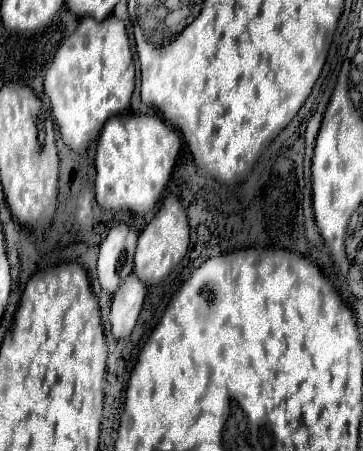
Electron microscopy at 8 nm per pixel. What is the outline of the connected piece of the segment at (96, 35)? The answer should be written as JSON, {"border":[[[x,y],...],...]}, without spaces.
{"border":[[[84,16],[76,32],[58,48],[44,76],[44,92],[50,98],[52,114],[60,126],[62,140],[74,152],[82,152],[90,142],[96,142],[104,122],[110,116],[122,114],[130,108],[132,90],[132,52],[126,26],[116,16],[108,16],[102,22]]]}

